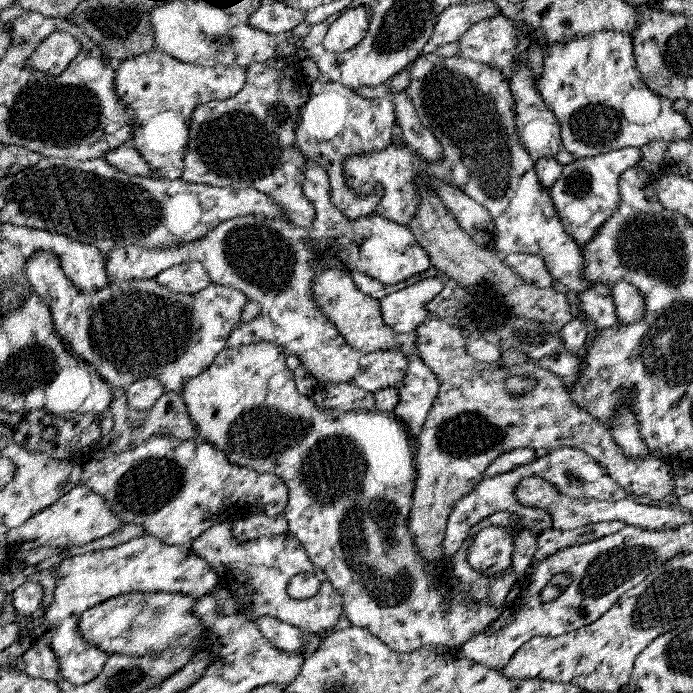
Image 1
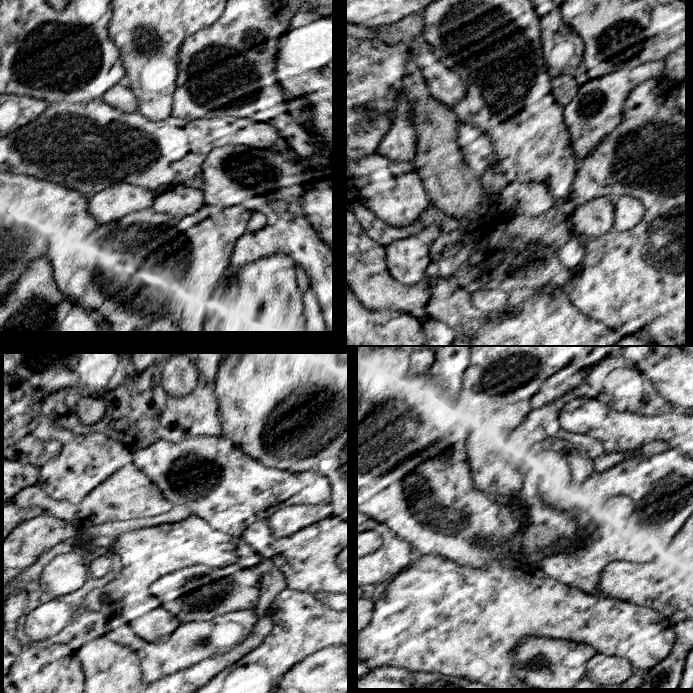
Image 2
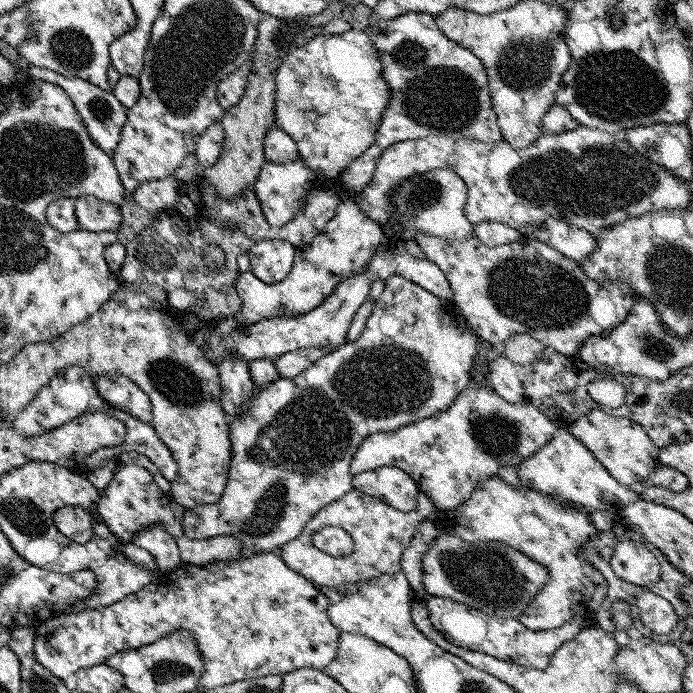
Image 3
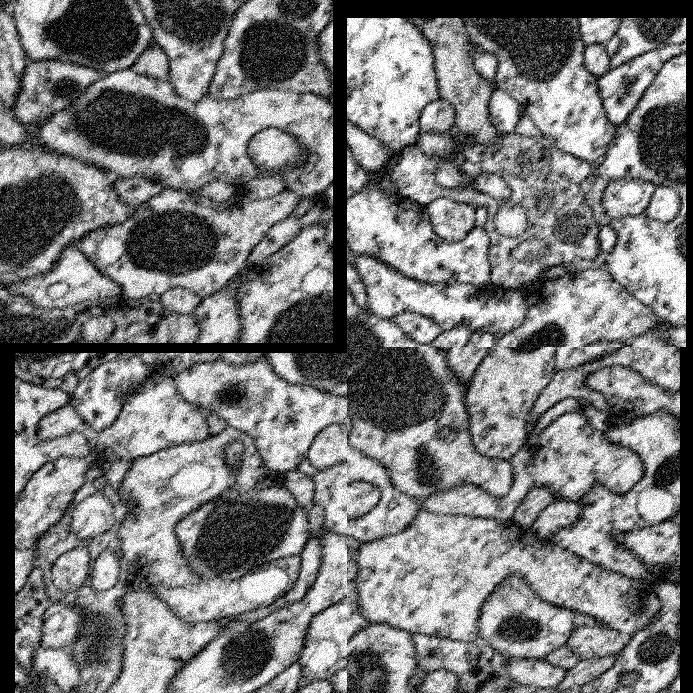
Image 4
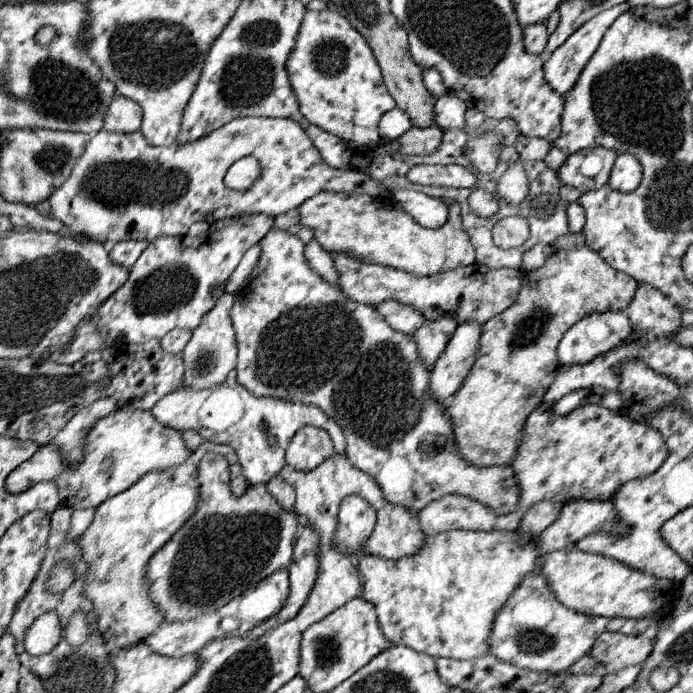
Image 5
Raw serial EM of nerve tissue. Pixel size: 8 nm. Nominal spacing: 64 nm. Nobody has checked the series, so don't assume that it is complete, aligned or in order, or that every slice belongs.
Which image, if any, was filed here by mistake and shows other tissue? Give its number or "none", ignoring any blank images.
none

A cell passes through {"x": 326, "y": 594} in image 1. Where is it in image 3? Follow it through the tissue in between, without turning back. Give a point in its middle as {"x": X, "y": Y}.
{"x": 379, "y": 533}

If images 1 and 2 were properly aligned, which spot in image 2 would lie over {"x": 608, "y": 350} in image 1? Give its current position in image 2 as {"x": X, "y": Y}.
{"x": 609, "y": 252}

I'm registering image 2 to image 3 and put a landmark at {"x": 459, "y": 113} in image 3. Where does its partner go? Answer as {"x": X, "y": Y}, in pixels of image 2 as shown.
{"x": 206, "y": 93}

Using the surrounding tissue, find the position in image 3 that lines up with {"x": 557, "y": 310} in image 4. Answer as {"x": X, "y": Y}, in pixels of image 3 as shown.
{"x": 160, "y": 344}

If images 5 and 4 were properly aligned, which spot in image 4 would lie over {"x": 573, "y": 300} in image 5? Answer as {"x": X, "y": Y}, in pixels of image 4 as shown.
{"x": 585, "y": 325}

